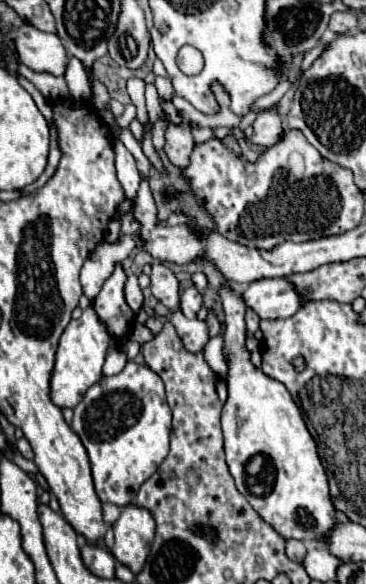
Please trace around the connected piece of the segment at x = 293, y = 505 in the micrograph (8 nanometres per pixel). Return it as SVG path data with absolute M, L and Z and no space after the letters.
M221 287L219 297L223 301L225 309L225 355L229 361L229 377L227 377L227 389L229 397L223 405L221 413L221 425L223 425L223 437L225 437L225 455L229 471L235 479L237 491L249 501L249 505L255 509L255 513L269 523L285 541L299 539L299 541L315 541L315 543L327 543L329 533L335 529L335 505L331 501L329 493L329 481L325 467L317 453L317 443L307 431L307 425L303 421L303 415L299 407L295 405L293 397L285 389L283 383L267 377L261 369L251 365L249 353L245 351L245 301L243 295L237 293L233 287Z

